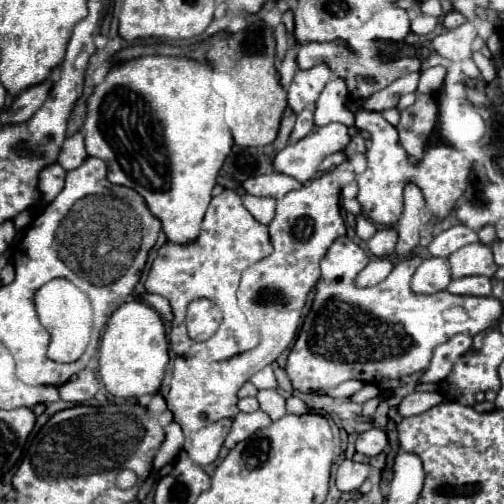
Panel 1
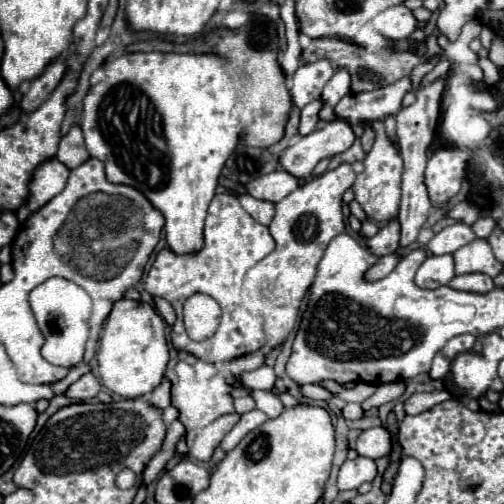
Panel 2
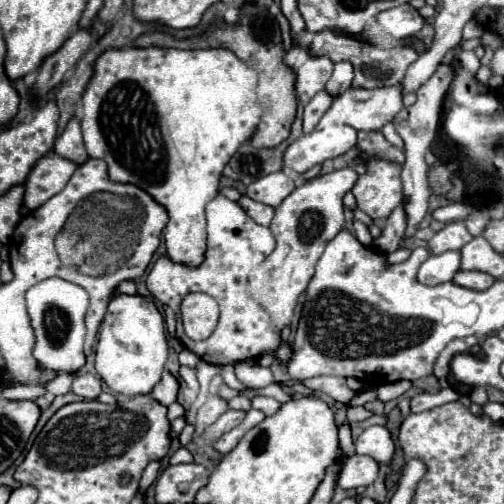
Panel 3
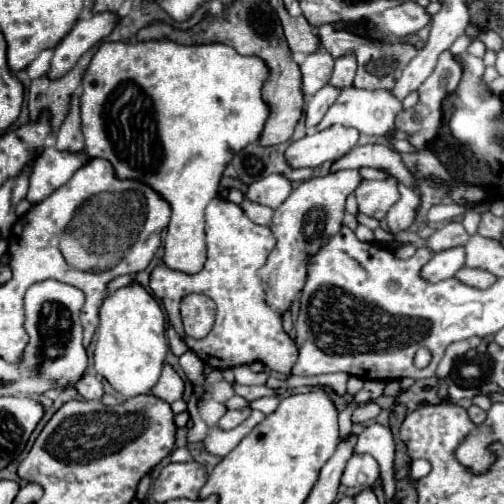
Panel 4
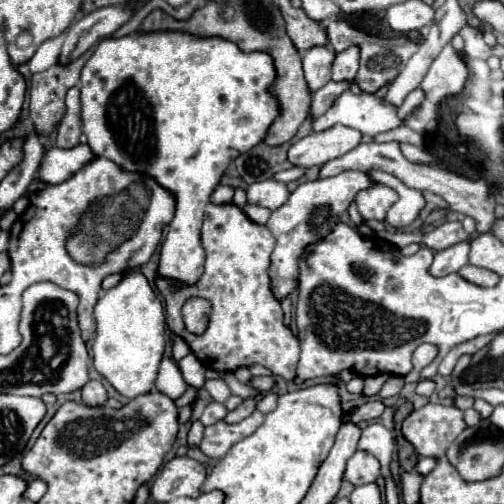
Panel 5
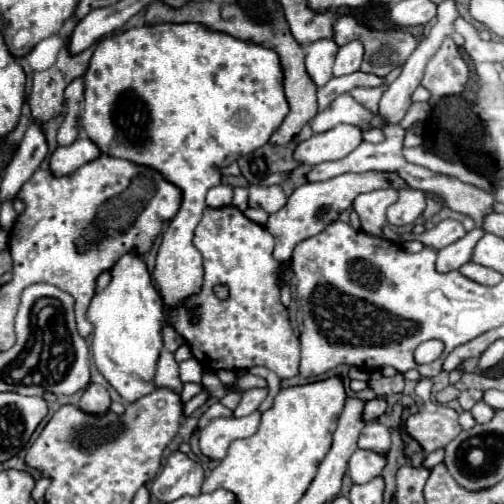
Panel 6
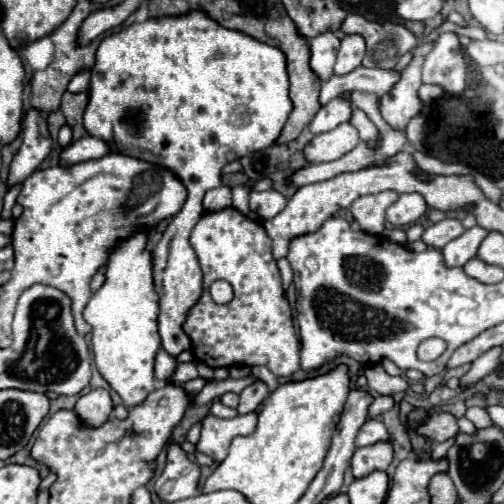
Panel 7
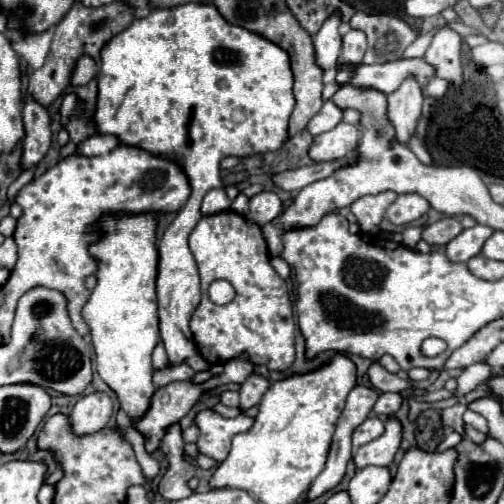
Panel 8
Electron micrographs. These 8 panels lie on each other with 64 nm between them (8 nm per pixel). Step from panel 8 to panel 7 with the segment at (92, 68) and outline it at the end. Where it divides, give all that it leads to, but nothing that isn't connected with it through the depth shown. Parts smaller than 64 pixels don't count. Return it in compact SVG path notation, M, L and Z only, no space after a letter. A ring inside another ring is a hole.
M88 70L78 72L78 74L70 80L70 84L68 84L68 92L72 92L72 94L84 92L84 90L88 88L88 84L90 84L90 72L88 72Z

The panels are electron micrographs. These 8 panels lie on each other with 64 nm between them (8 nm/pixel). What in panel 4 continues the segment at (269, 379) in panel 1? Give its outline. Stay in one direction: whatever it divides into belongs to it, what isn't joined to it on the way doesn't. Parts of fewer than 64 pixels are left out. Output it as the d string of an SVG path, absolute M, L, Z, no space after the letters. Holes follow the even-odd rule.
M248 364L236 366L234 374L236 374L236 382L242 385L264 385L269 377L267 371L254 372Z

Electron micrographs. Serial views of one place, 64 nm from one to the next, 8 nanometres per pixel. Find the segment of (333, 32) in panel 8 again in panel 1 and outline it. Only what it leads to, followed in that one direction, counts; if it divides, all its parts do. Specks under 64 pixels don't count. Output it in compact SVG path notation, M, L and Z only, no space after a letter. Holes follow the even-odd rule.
M320 64L312 70L298 70L290 88L288 88L288 106L294 114L302 112L306 106L314 104L324 90L326 82L330 78L328 66Z

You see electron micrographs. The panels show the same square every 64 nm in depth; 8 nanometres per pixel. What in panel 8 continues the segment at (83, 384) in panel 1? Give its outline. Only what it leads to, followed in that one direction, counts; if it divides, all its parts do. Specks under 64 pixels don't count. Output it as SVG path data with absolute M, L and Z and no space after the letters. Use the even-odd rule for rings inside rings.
M92 392L76 402L70 414L70 424L78 436L84 436L102 430L108 424L110 416L112 416L110 396L104 392Z

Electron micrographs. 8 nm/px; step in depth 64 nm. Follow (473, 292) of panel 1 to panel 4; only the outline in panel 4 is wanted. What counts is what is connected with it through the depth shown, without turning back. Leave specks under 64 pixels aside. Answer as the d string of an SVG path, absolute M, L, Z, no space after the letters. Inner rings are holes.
M460 268L456 272L456 278L472 288L490 288L494 282L496 282L496 276L492 276L490 272L484 272L484 270L476 270L476 268Z

